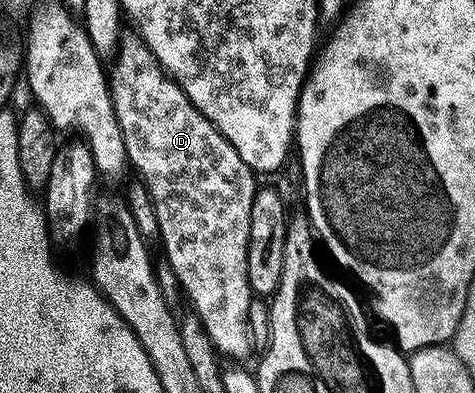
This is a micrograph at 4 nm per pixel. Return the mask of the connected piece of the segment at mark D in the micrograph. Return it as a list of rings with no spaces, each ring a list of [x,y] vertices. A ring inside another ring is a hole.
[[[127,33],[121,37],[118,53],[112,66],[114,66],[113,71],[110,70],[109,73],[111,102],[115,108],[117,123],[121,127],[121,135],[125,139],[125,151],[130,168],[139,172],[139,177],[143,180],[148,195],[151,196],[151,205],[155,208],[155,221],[159,224],[159,237],[163,240],[164,251],[167,252],[165,261],[176,273],[186,300],[188,302],[191,300],[190,308],[200,317],[200,321],[216,350],[224,358],[226,358],[225,356],[232,357],[235,360],[232,362],[243,363],[245,362],[243,360],[253,353],[250,323],[248,322],[253,294],[249,287],[249,275],[247,274],[247,248],[249,247],[249,214],[253,212],[253,195],[257,188],[256,174],[247,166],[245,159],[241,159],[241,155],[237,155],[233,143],[229,143],[229,139],[225,139],[225,135],[221,135],[221,131],[217,131],[217,127],[213,127],[213,123],[209,119],[205,119],[205,115],[201,115],[201,111],[197,111],[197,107],[193,107],[189,95],[185,95],[183,88],[172,77],[166,75],[164,69],[160,67],[159,60],[149,51],[138,34]]]

